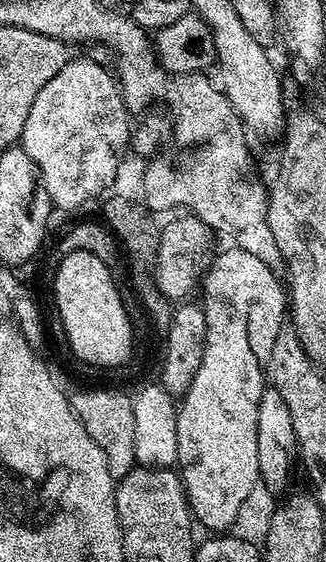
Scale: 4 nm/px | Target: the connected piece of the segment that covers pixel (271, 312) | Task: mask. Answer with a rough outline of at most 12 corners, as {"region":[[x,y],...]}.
{"region":[[252,252],[205,272],[181,395],[191,515],[235,525],[260,482],[257,406],[288,294]]}

